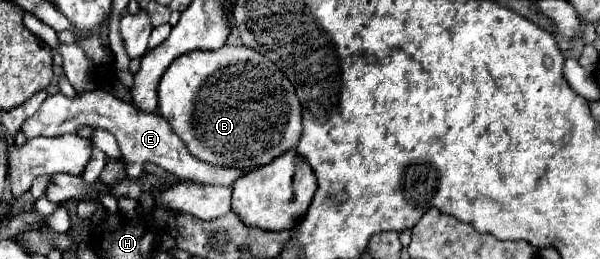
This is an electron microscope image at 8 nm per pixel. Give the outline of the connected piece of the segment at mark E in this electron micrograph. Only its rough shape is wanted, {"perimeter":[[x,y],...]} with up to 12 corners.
{"perimeter":[[101,89],[49,95],[27,139],[109,131],[141,177],[145,161],[181,181],[231,187],[249,169],[193,157],[163,117]]}

